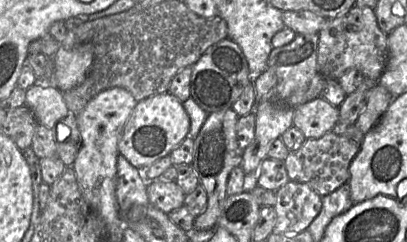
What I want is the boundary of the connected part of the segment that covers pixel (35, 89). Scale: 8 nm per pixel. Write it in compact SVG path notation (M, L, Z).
M34 83L26 90L26 105L39 124L53 129L70 111L63 98L63 92L54 85Z

